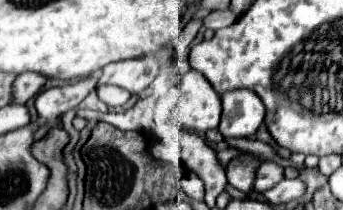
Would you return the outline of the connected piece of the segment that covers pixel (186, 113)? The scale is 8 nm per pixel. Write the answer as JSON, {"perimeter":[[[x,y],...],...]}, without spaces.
{"perimeter":[[[188,71],[180,81],[180,101],[176,105],[176,121],[190,131],[204,133],[218,127],[222,101],[220,95],[212,89],[208,79],[198,71]]]}

